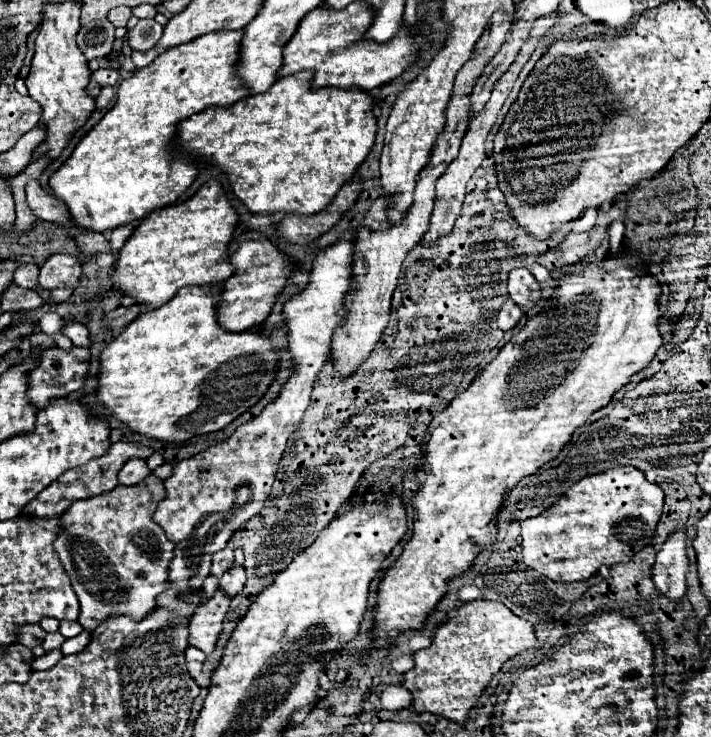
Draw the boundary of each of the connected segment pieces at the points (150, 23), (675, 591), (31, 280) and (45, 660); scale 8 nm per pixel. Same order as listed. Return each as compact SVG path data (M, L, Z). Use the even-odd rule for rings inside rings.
M139 20L139 24L129 30L131 50L139 50L139 52L151 50L161 38L161 32L163 32L163 26L157 24L155 20Z
M677 530L667 538L653 566L653 582L657 592L663 592L669 600L679 600L687 592L687 554L685 554L685 530Z
M23 264L15 276L13 276L13 282L17 286L23 286L23 288L33 288L37 286L37 272L39 272L39 266L37 264Z
M51 650L51 652L47 652L45 656L33 660L33 670L49 670L49 668L53 668L61 658L63 658L63 652L61 652L61 650Z

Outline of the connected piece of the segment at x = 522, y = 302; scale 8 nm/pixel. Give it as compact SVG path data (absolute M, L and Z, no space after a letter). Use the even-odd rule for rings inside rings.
M515 268L509 274L509 298L521 308L533 308L541 300L541 286L527 268Z

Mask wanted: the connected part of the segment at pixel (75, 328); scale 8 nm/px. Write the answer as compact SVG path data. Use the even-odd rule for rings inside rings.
M77 322L65 324L65 336L69 336L75 346L85 346L85 348L91 346L89 330L87 330L83 324L77 324Z

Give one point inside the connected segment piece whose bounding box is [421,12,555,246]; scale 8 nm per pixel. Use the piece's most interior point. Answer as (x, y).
(451, 186)

